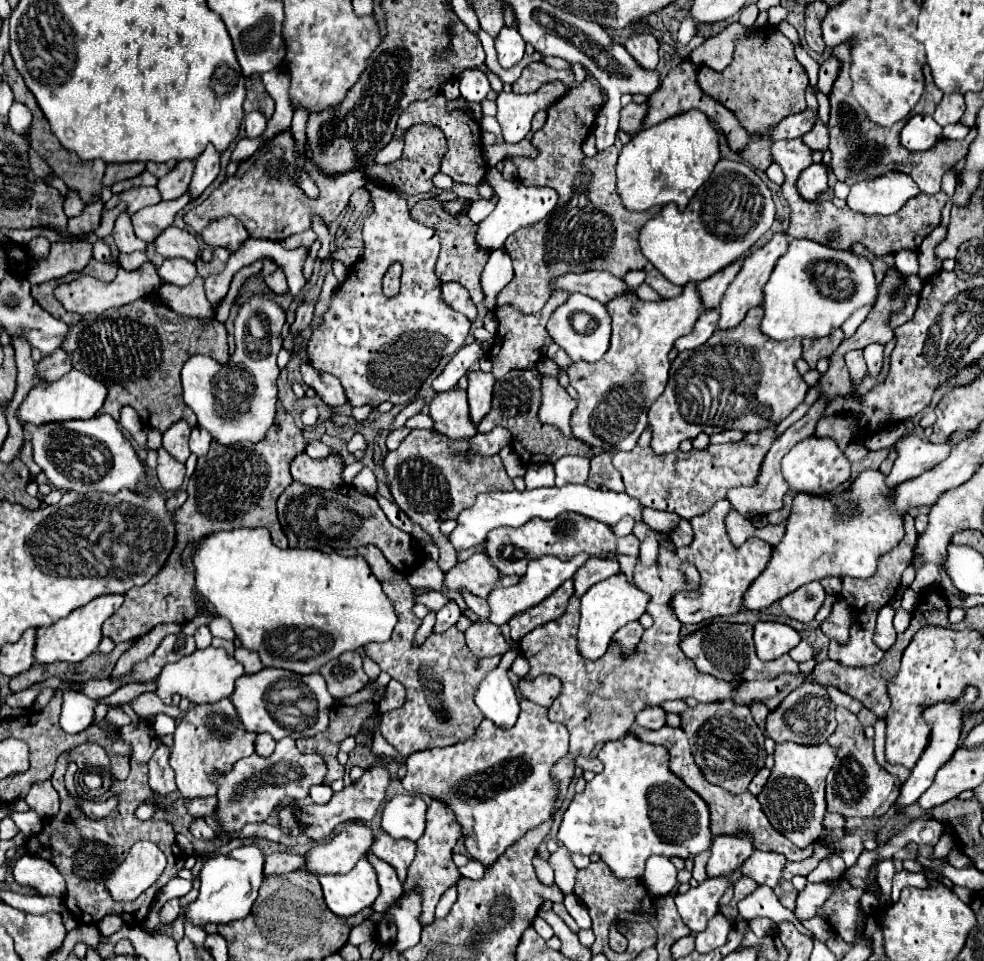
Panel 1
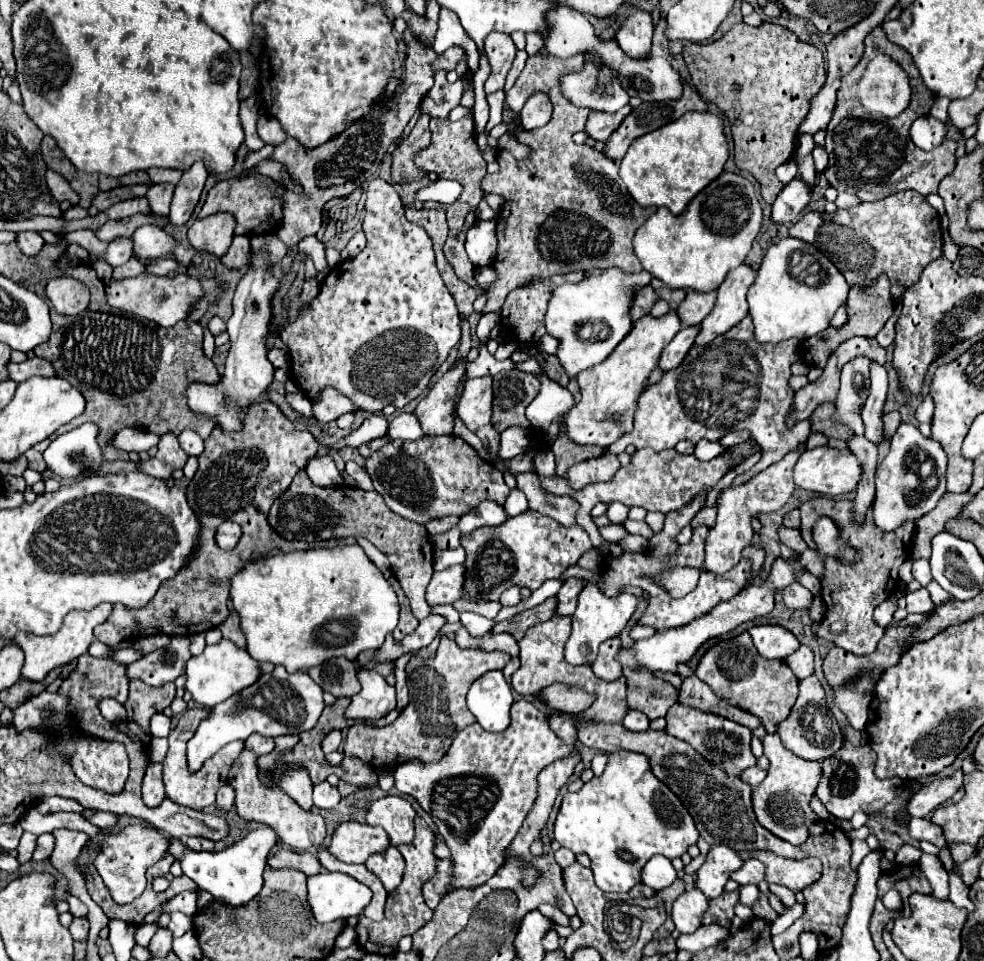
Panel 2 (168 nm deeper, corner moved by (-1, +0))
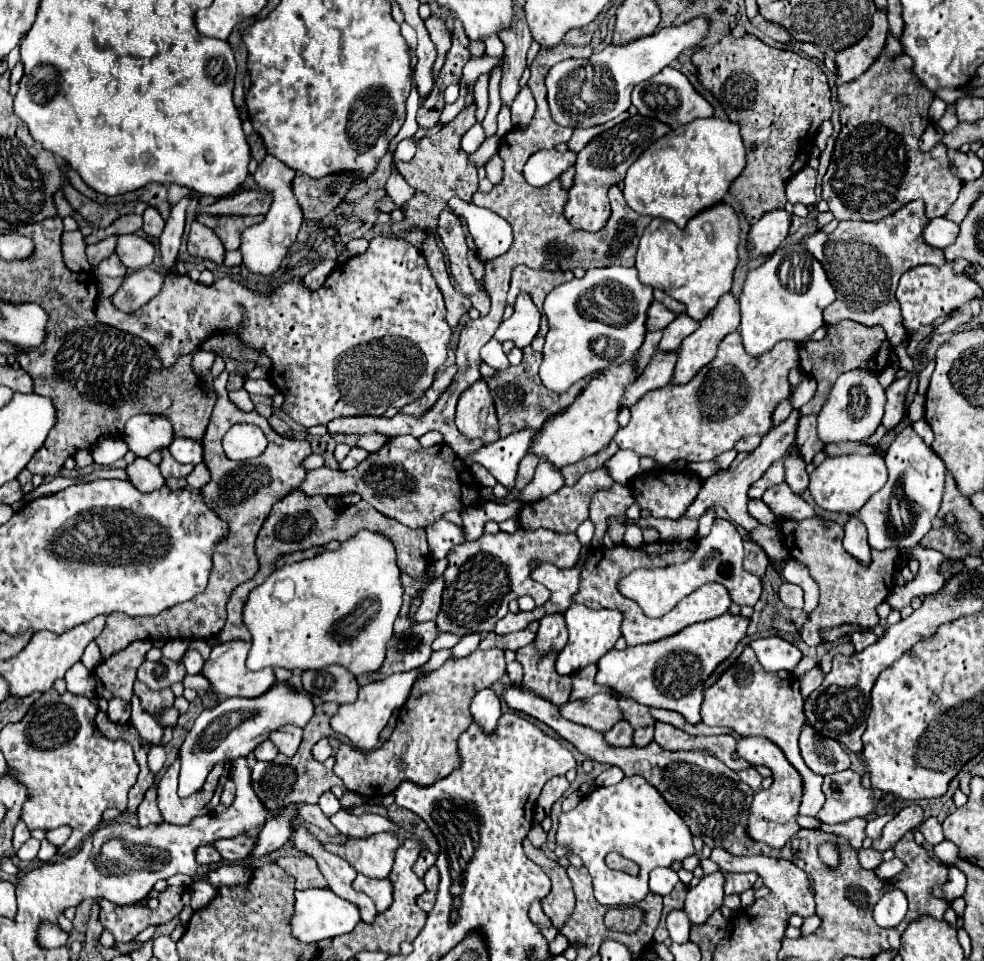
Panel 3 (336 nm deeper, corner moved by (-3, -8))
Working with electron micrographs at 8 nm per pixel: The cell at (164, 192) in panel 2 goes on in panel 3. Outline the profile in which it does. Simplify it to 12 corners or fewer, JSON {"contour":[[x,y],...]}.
{"contour":[[155,206],[143,214],[143,230],[149,238],[163,232],[165,220]]}

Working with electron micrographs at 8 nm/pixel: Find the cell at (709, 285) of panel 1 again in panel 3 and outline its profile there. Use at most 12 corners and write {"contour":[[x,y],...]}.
{"contour":[[679,314],[665,330],[659,350],[677,350],[699,328]]}

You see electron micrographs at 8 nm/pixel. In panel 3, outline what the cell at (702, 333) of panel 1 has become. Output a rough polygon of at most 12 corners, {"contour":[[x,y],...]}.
{"contour":[[659,352],[637,382],[627,386],[621,406],[667,386],[677,352]]}

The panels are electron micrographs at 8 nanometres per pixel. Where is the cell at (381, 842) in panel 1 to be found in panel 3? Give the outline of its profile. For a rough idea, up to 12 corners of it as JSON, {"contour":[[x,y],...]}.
{"contour":[[359,874],[355,890],[371,896],[377,912],[391,906],[393,888],[389,878],[371,880]]}

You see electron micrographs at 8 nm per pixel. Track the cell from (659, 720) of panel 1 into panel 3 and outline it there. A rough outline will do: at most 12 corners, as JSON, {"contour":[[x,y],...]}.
{"contour":[[621,720],[605,734],[613,746],[633,744],[633,726]]}

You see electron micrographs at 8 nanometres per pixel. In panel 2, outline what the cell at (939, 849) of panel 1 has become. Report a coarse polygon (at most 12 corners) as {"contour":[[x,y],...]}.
{"contour":[[923,854],[925,870],[933,896],[949,898],[949,876],[939,856]]}

